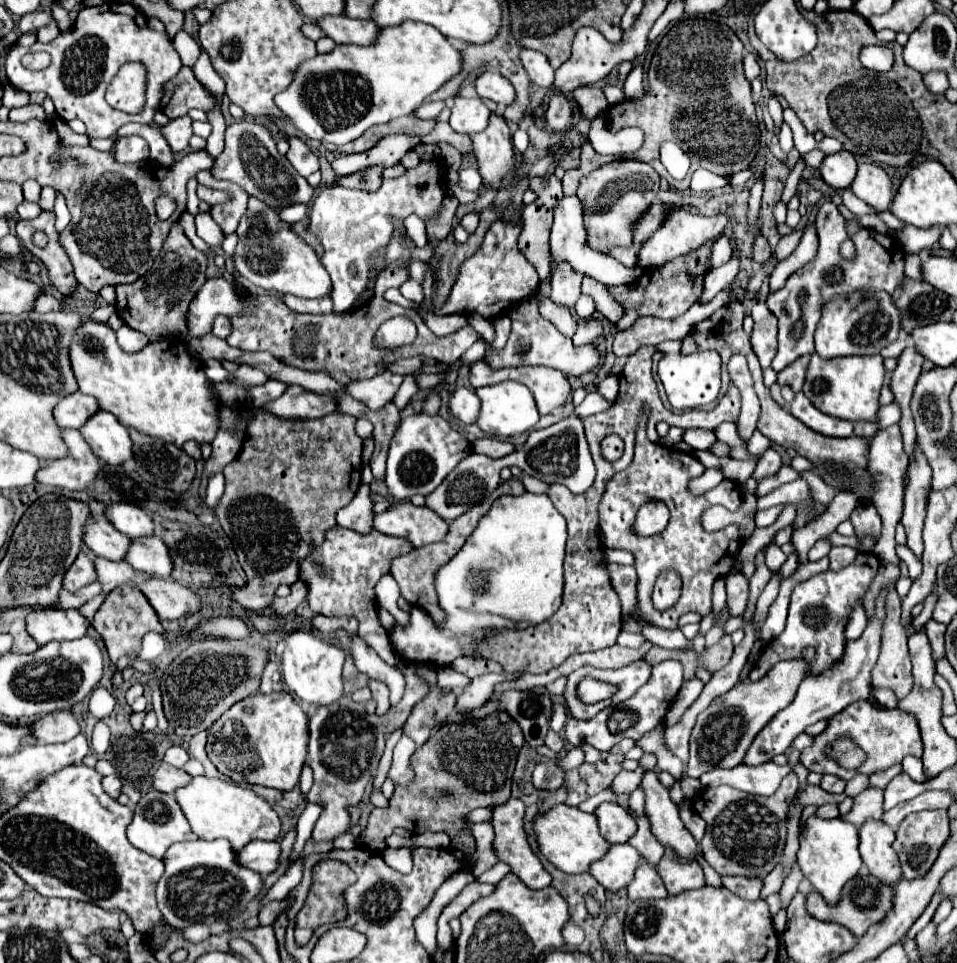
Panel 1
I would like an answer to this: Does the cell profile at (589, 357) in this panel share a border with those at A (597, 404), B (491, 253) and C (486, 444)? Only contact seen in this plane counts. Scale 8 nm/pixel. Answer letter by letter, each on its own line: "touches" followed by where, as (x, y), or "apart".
A: apart
B: touches (520, 301)
C: apart

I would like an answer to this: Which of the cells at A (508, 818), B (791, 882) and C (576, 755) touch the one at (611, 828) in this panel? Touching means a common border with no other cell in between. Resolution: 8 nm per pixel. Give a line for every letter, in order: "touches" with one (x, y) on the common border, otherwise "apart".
A: apart
B: apart
C: apart

